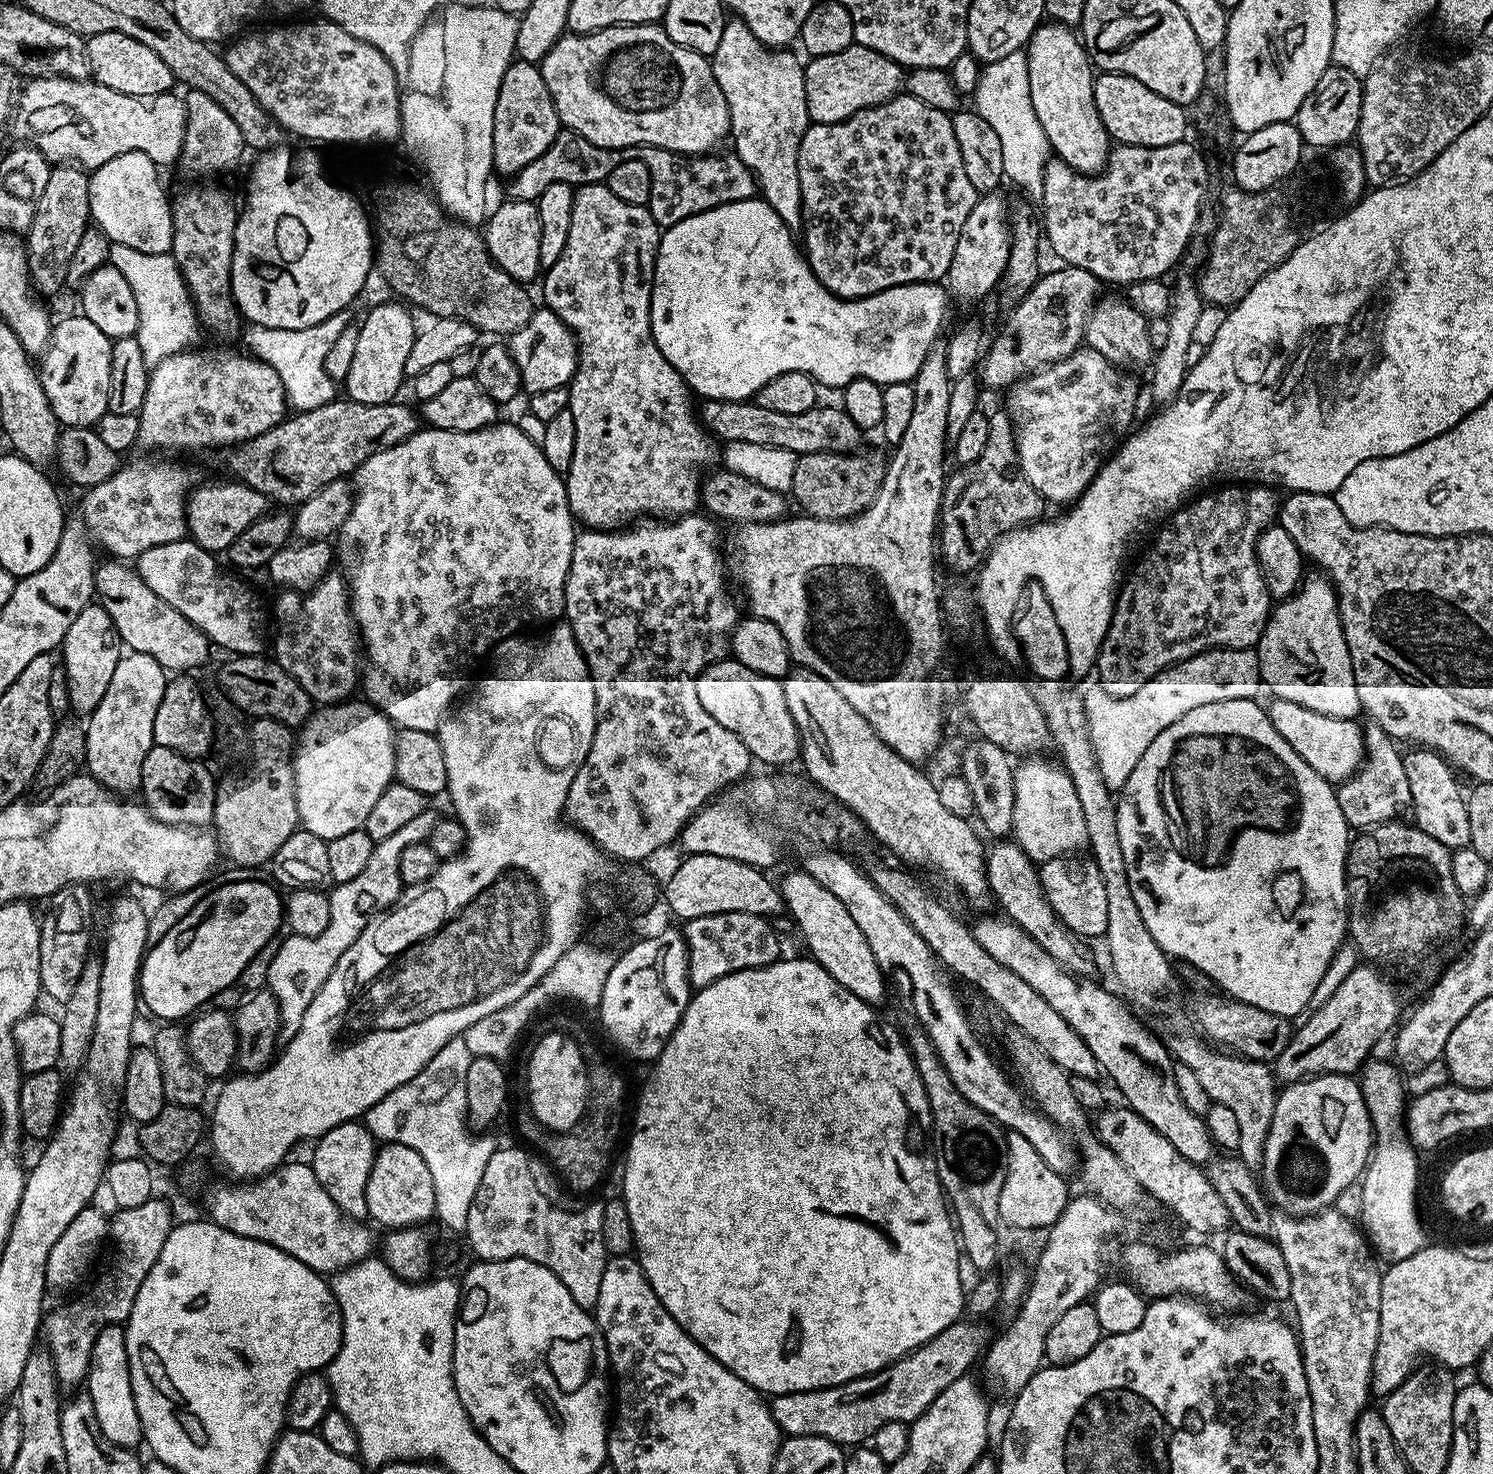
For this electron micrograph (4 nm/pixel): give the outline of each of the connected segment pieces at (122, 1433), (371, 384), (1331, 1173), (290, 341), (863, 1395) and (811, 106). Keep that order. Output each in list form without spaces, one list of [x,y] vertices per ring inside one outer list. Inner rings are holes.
[[[110,1324],[107,1328],[103,1328],[94,1342],[88,1367],[86,1395],[92,1399],[100,1432],[109,1444],[120,1450],[133,1450],[132,1448],[142,1444],[144,1431],[134,1402],[134,1390],[126,1354],[126,1338],[124,1328],[120,1324]]]
[[[403,303],[380,304],[372,308],[358,324],[358,342],[354,349],[354,359],[350,365],[350,374],[342,381],[347,399],[363,404],[391,404],[397,399],[400,387],[405,387],[406,358],[410,358],[410,346],[418,324],[412,321],[409,309]]]
[[[1351,1075],[1346,1076],[1310,1076],[1306,1080],[1298,1080],[1287,1085],[1288,1088],[1279,1093],[1276,1097],[1276,1108],[1273,1110],[1273,1118],[1270,1122],[1269,1133],[1266,1134],[1264,1142],[1264,1152],[1261,1154],[1261,1160],[1258,1167],[1258,1179],[1260,1187],[1271,1207],[1277,1213],[1284,1213],[1290,1216],[1308,1217],[1316,1213],[1324,1212],[1333,1207],[1338,1194],[1345,1190],[1346,1186],[1359,1181],[1365,1168],[1368,1167],[1368,1161],[1372,1155],[1374,1147],[1374,1133],[1372,1131],[1372,1117],[1368,1115],[1368,1107],[1364,1101],[1364,1096],[1360,1092],[1359,1083]]]
[[[347,311],[339,312],[326,318],[326,322],[318,326],[310,326],[304,332],[291,332],[252,324],[250,328],[252,332],[245,334],[244,340],[248,343],[247,351],[279,374],[284,383],[284,393],[288,396],[289,405],[293,409],[302,412],[314,410],[326,402],[337,399],[337,381],[332,380],[330,374],[326,374],[324,363],[326,354],[330,354],[330,346],[334,346],[334,338],[338,338],[338,334],[342,334],[342,330],[349,327],[348,315]]]
[[[961,1318],[942,1330],[930,1342],[907,1356],[887,1364],[871,1376],[860,1376],[832,1388],[791,1392],[771,1401],[773,1418],[788,1436],[821,1436],[841,1446],[856,1446],[876,1433],[886,1422],[917,1420],[923,1412],[985,1351],[984,1328],[980,1322]]]
[[[853,43],[838,54],[811,57],[804,64],[806,82],[806,110],[814,124],[833,124],[842,122],[858,110],[884,104],[901,91],[906,72],[890,58],[870,50],[866,46]]]

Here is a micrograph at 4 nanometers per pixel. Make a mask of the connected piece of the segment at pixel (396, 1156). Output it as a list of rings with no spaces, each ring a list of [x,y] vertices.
[[[388,1142],[377,1151],[370,1176],[366,1182],[366,1206],[368,1216],[378,1223],[385,1224],[385,1229],[406,1228],[428,1222],[432,1212],[437,1211],[434,1178],[430,1178],[430,1170],[418,1154],[418,1150],[410,1150],[410,1146]]]

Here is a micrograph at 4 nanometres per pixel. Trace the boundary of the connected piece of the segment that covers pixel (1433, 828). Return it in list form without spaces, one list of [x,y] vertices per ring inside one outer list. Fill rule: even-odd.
[[[1420,746],[1417,752],[1403,753],[1406,778],[1410,782],[1412,802],[1410,811],[1416,815],[1415,827],[1420,828],[1434,842],[1442,842],[1450,850],[1467,848],[1470,845],[1470,814],[1465,793],[1460,793],[1460,784],[1453,765],[1439,751]]]

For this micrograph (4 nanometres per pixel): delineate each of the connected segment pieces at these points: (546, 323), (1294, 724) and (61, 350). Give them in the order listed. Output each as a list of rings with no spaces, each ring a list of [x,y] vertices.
[[[540,306],[532,317],[507,341],[514,362],[518,362],[520,382],[525,393],[554,390],[571,385],[572,375],[576,373],[578,363],[578,345],[576,333],[566,327],[562,318],[554,314],[547,306]]]
[[[1289,700],[1271,701],[1266,711],[1270,722],[1274,722],[1274,730],[1290,742],[1290,746],[1322,779],[1333,786],[1339,786],[1345,780],[1353,779],[1354,774],[1361,771],[1366,745],[1364,742],[1364,728],[1356,720],[1338,720],[1333,716],[1323,716],[1302,706],[1290,703]]]
[[[83,314],[57,319],[52,337],[38,364],[40,381],[57,421],[70,428],[90,428],[105,416],[112,396],[110,354],[112,340]]]

